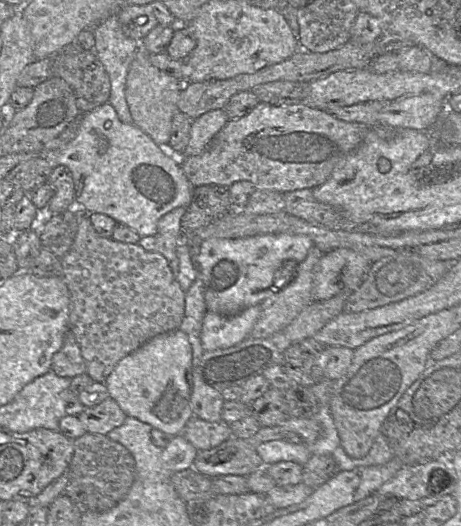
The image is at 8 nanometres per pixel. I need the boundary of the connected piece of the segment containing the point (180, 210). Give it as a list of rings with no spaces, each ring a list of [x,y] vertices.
[[[178,207],[163,215],[158,221],[157,233],[155,235],[155,251],[161,253],[177,277],[179,270],[179,258],[177,248],[183,241],[181,220],[187,207]]]

